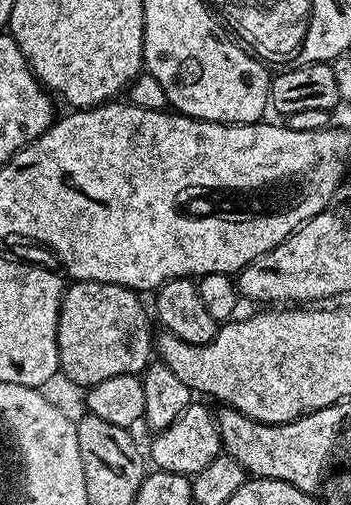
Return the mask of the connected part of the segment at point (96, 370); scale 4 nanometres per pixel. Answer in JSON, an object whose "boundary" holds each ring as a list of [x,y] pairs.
{"boundary":[[[71,281],[63,289],[58,317],[58,364],[70,382],[89,388],[112,376],[141,375],[151,365],[156,342],[135,291],[103,282]]]}

